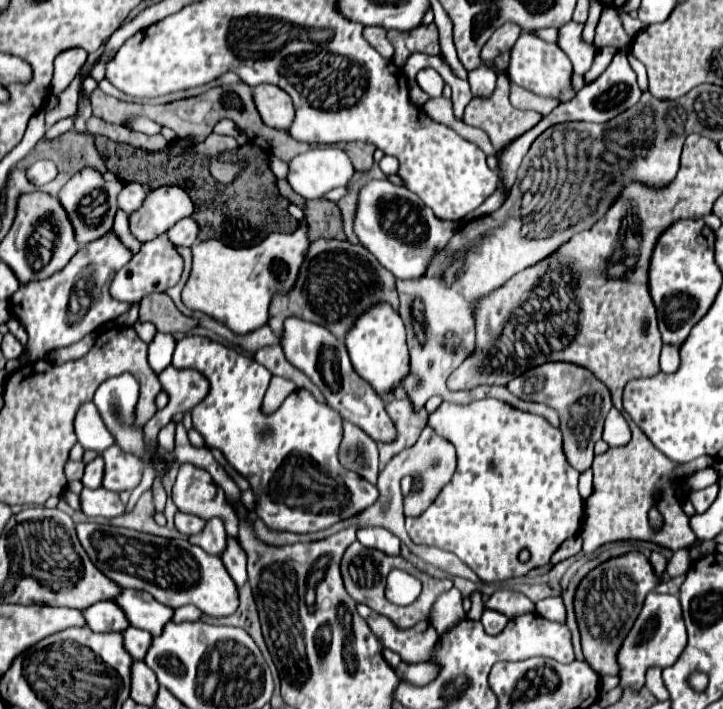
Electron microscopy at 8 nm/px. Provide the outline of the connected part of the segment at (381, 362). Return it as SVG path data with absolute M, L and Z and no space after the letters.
M379 304L367 312L367 316L359 318L359 324L347 332L347 350L357 374L367 380L379 396L391 394L411 372L411 356L405 342L405 326L401 316L387 308L387 304Z

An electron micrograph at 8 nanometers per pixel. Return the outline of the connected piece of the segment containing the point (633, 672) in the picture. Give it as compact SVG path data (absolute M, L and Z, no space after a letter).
M657 592L647 594L643 610L641 610L637 622L633 624L631 632L627 634L627 640L623 642L623 648L619 652L619 666L621 666L619 686L641 688L645 684L645 670L649 666L667 668L667 666L675 664L675 660L683 652L685 644L687 644L687 632L685 632L685 624L681 618L679 598L669 596L669 594L657 594Z

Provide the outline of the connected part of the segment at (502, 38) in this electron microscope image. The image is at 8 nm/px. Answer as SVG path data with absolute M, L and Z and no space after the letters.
M503 24L501 28L497 28L493 32L493 36L483 46L483 58L485 60L495 60L499 54L509 50L511 44L515 44L515 40L519 36L521 36L521 28L517 24Z

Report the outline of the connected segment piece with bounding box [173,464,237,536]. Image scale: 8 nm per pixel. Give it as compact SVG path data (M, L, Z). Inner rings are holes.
M181 464L173 486L173 502L179 510L199 518L221 518L229 536L237 536L237 514L227 504L225 492L203 468Z

